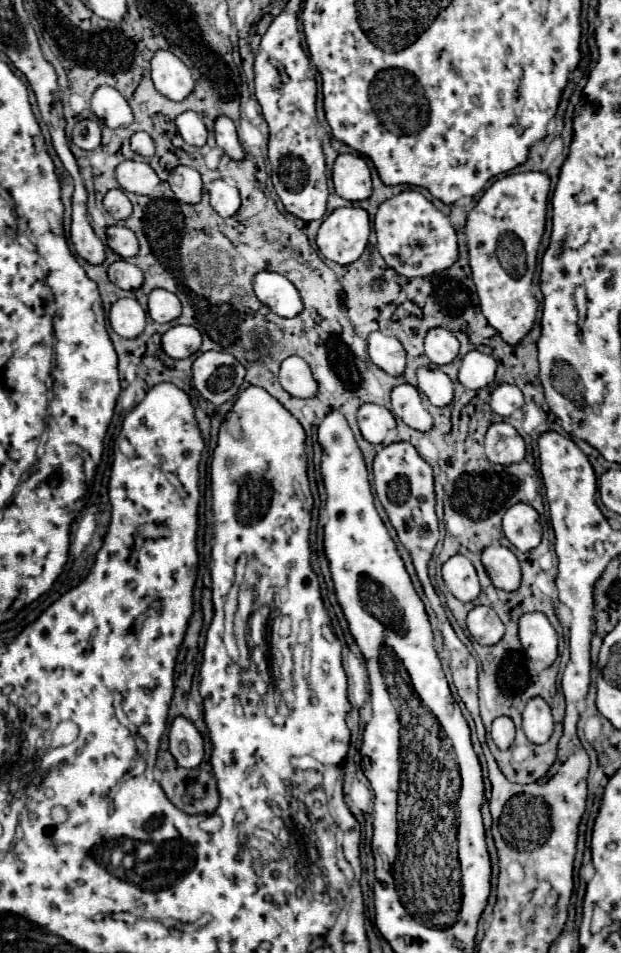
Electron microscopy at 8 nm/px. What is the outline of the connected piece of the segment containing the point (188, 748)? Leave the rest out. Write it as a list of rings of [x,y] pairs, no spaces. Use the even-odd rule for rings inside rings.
[[[183,716],[175,718],[169,732],[169,750],[175,756],[177,764],[191,770],[197,768],[203,760],[205,746],[199,730]]]

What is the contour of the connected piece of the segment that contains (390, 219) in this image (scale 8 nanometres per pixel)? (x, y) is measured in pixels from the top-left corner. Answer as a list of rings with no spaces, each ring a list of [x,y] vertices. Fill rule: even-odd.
[[[405,190],[379,206],[375,216],[375,234],[377,234],[377,250],[397,274],[415,278],[415,276],[431,276],[447,270],[457,262],[457,234],[449,222],[449,218],[439,212],[421,192]]]

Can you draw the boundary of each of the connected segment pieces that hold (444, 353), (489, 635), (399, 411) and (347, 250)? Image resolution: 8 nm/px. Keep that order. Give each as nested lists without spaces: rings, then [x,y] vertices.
[[[433,328],[425,336],[425,354],[437,366],[449,364],[459,354],[459,340],[445,328]]]
[[[475,606],[467,616],[467,630],[483,646],[497,644],[505,634],[505,626],[491,606]]]
[[[399,384],[397,388],[393,388],[391,406],[393,406],[393,414],[397,418],[401,418],[407,426],[411,426],[419,432],[429,432],[433,428],[433,418],[423,408],[423,402],[421,402],[415,386]]]
[[[337,208],[321,224],[317,246],[321,254],[341,266],[355,262],[367,248],[371,232],[369,214],[363,208]]]

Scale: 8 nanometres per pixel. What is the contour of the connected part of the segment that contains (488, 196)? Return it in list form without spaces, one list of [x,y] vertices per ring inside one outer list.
[[[519,172],[505,175],[496,180],[491,188],[481,196],[477,206],[467,216],[467,246],[469,246],[469,264],[471,264],[472,279],[476,292],[481,300],[481,312],[487,322],[499,330],[499,336],[509,344],[517,346],[533,328],[537,318],[539,302],[531,292],[535,264],[537,264],[537,250],[545,232],[545,218],[547,218],[547,198],[551,190],[551,180],[545,172]]]

